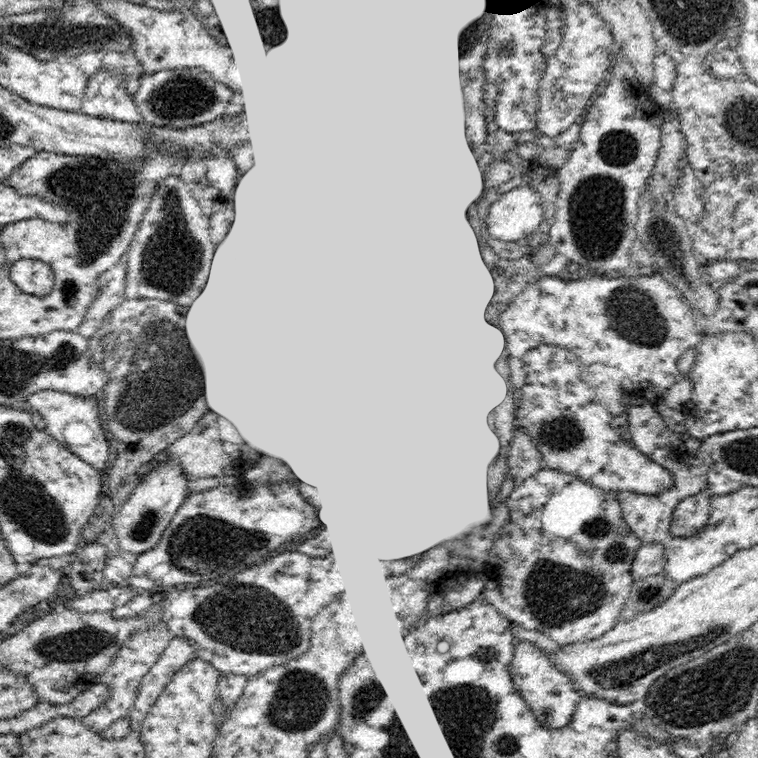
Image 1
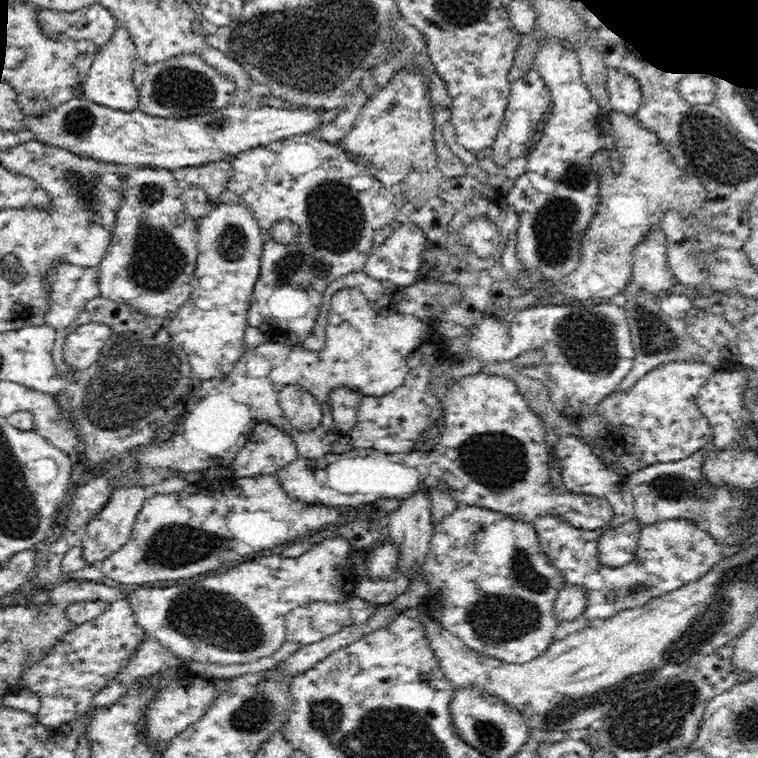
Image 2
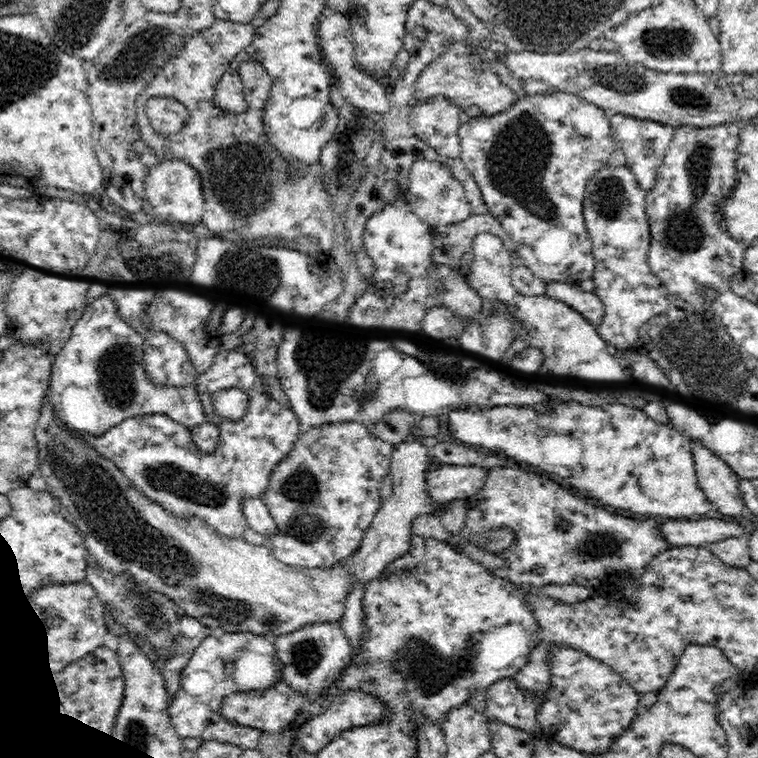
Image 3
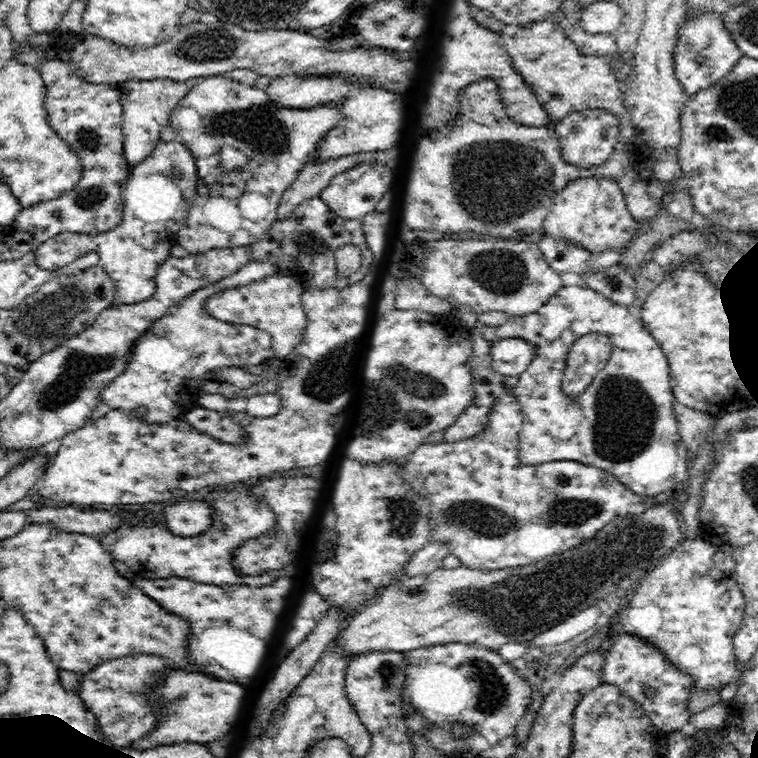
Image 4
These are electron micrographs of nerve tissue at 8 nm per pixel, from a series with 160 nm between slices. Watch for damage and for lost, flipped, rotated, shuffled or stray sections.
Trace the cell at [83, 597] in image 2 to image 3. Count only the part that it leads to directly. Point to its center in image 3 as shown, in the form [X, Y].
[677, 533]

